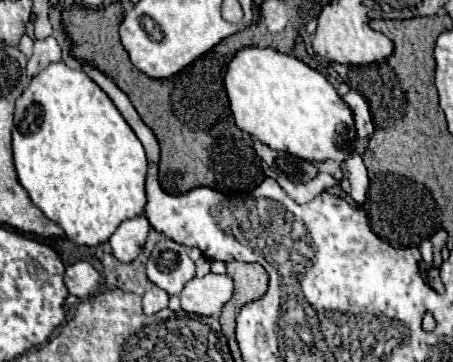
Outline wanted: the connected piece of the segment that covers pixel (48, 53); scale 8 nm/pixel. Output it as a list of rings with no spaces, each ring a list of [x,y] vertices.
[[[53,36],[45,40],[35,40],[33,56],[27,62],[27,78],[35,78],[41,70],[59,60],[61,60],[61,48]]]

